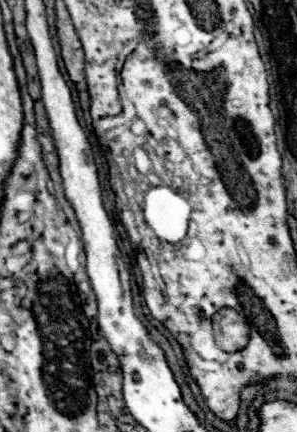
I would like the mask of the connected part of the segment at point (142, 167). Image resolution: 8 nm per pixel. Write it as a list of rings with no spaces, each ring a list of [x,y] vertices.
[[[135,150],[135,168],[137,168],[137,172],[139,174],[143,174],[143,176],[149,176],[151,174],[151,160],[149,160],[149,156],[143,152],[143,150]]]

